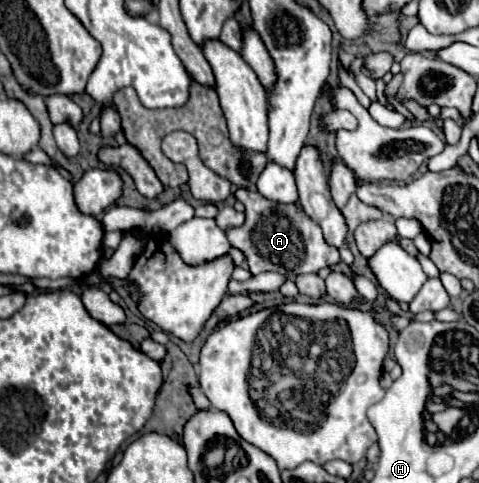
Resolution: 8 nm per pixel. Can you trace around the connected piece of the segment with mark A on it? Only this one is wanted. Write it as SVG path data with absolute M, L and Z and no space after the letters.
M237 188L235 198L245 204L247 218L245 224L227 228L225 234L231 246L237 246L245 252L249 272L253 276L261 272L279 272L283 276L295 278L299 274L317 272L323 266L339 262L339 250L325 240L321 226L311 220L299 204L277 204L247 188Z

